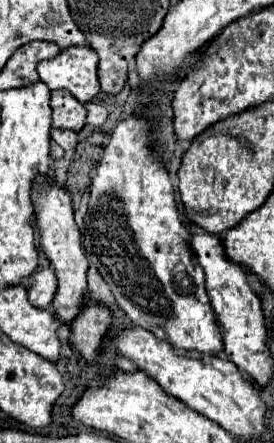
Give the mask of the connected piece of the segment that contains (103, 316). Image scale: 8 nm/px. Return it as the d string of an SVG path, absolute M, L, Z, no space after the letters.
M85 302L85 308L79 316L69 324L71 328L71 344L79 352L79 356L87 362L95 358L95 352L101 346L101 338L105 336L111 324L111 312L95 302Z

